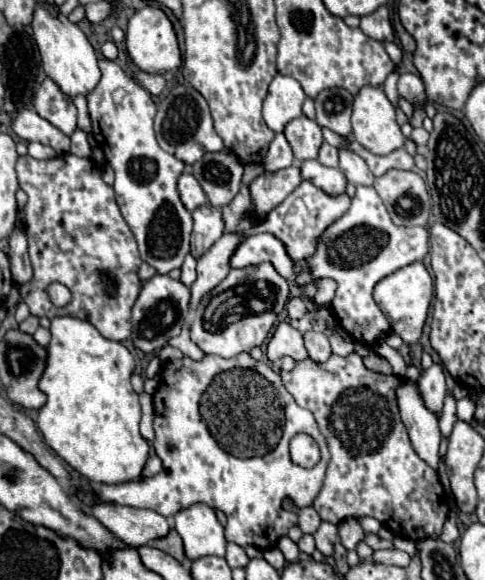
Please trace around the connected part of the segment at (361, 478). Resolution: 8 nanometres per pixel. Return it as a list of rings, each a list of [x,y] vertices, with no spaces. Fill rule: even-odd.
[[[351,353],[349,357],[331,355],[325,363],[303,359],[293,371],[281,371],[281,379],[297,405],[315,415],[327,437],[331,461],[325,485],[315,499],[315,511],[323,521],[339,525],[347,517],[369,515],[411,541],[441,535],[449,503],[437,471],[411,447],[399,417],[395,387],[401,377],[369,371],[361,357]]]

